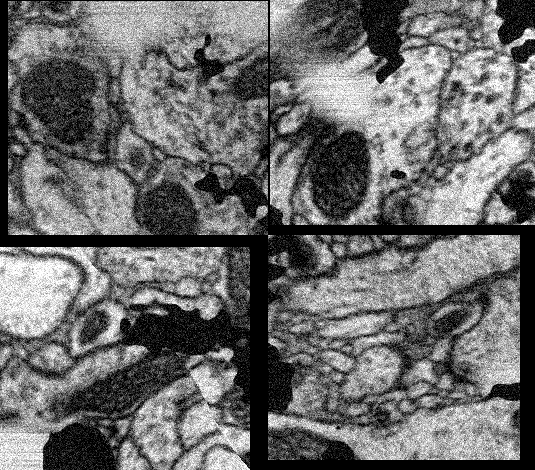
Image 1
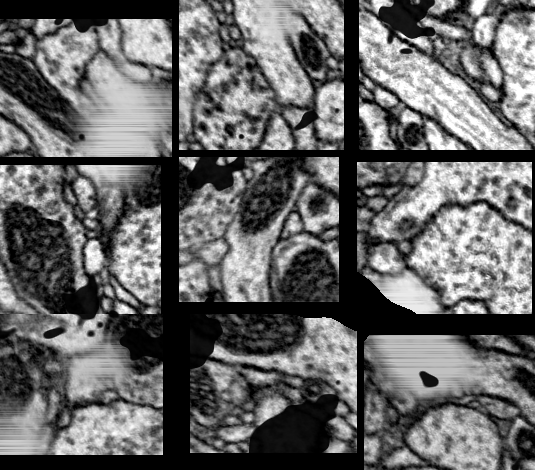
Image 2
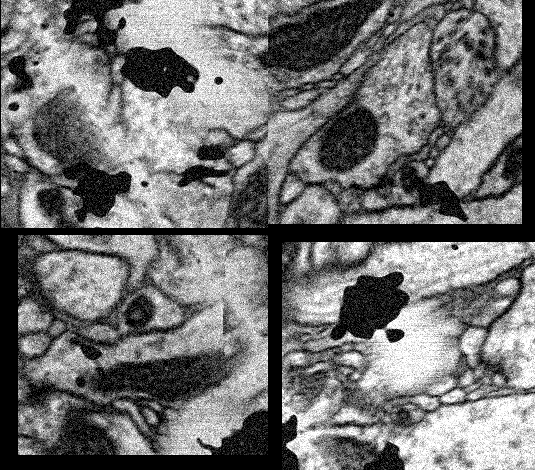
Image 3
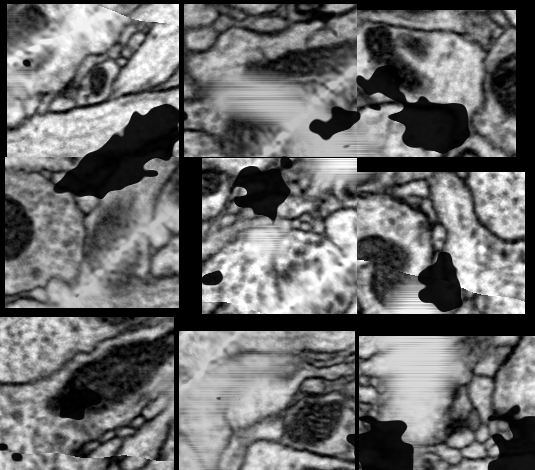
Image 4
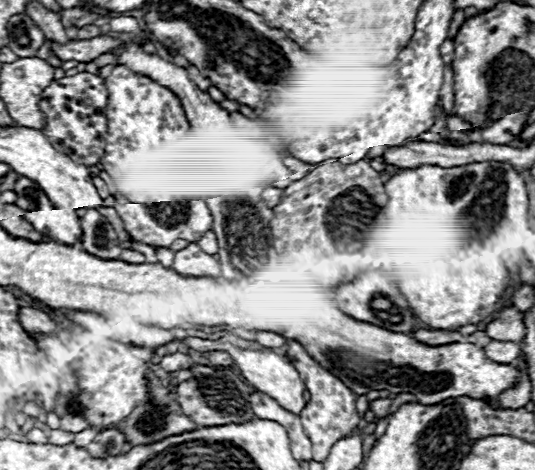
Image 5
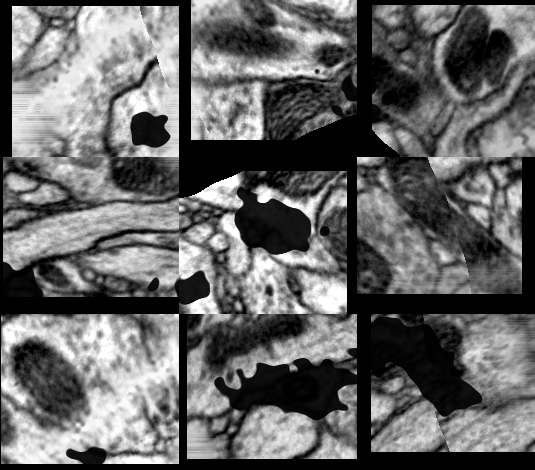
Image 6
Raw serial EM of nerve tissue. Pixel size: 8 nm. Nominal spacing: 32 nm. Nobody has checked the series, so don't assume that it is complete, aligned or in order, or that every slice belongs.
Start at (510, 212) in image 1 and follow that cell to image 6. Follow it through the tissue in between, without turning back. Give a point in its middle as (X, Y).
(174, 239)

